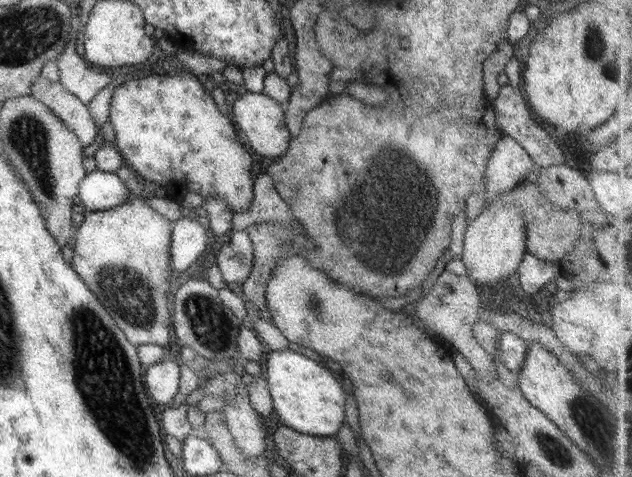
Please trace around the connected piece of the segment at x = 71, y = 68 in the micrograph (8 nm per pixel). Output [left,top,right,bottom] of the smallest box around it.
[56,22,110,107]

